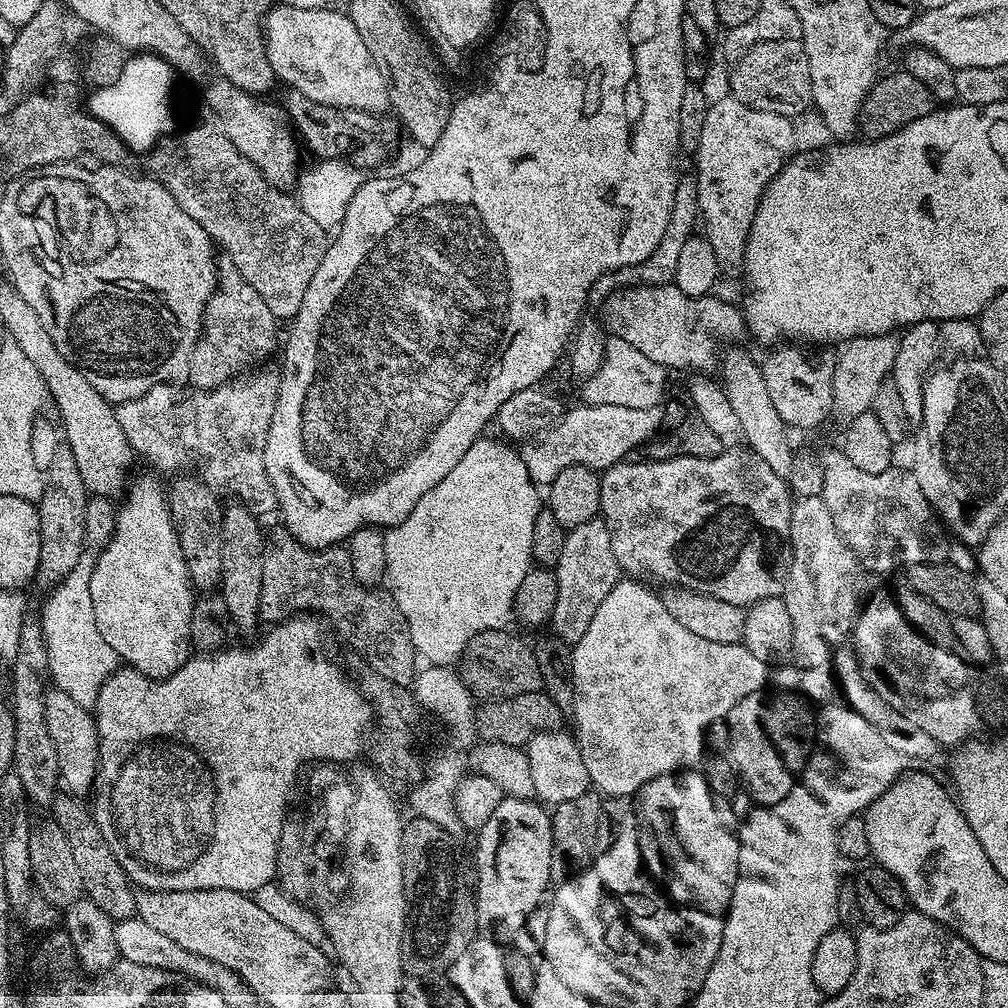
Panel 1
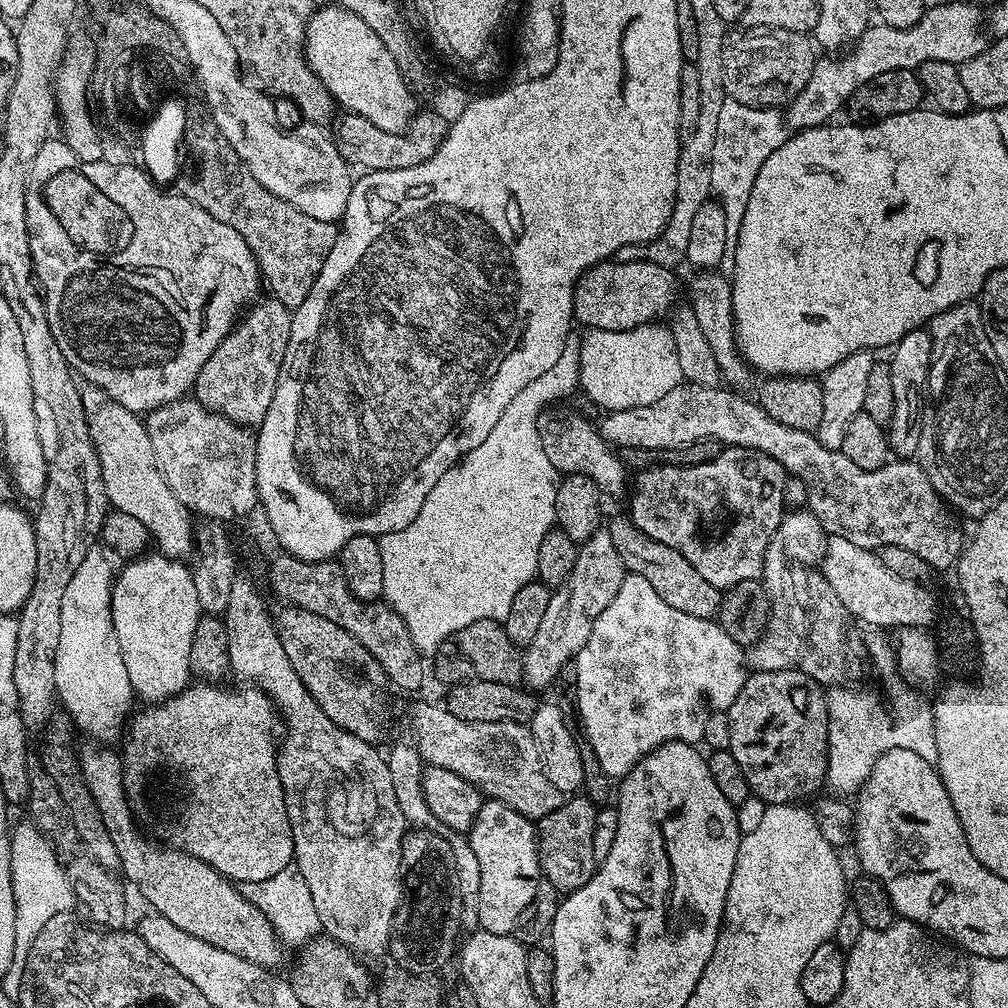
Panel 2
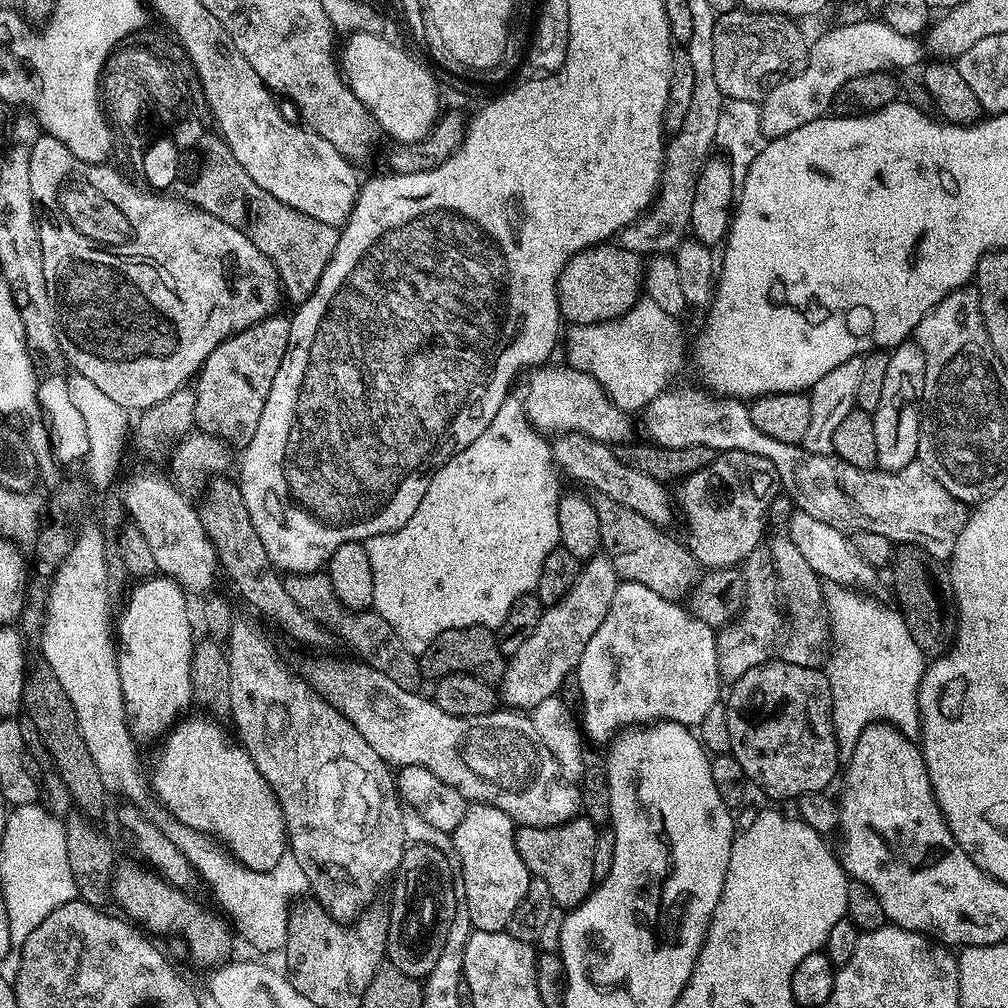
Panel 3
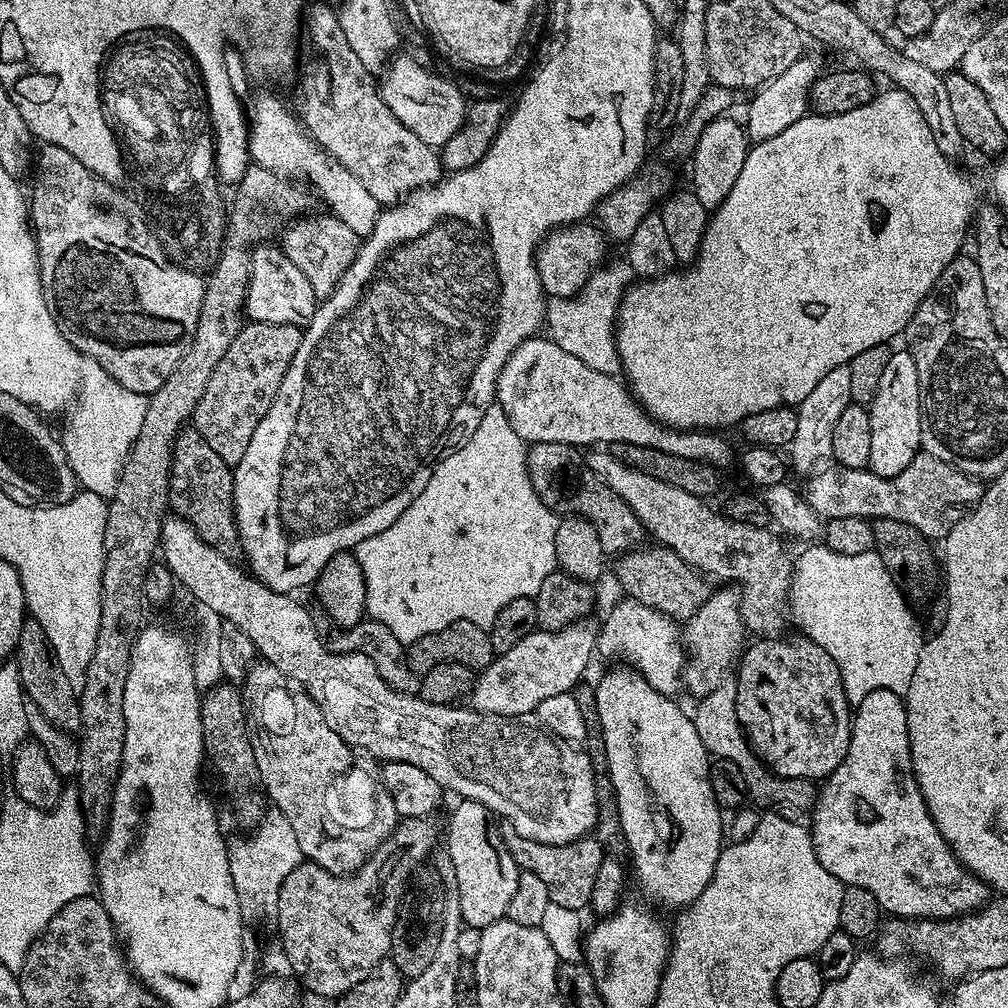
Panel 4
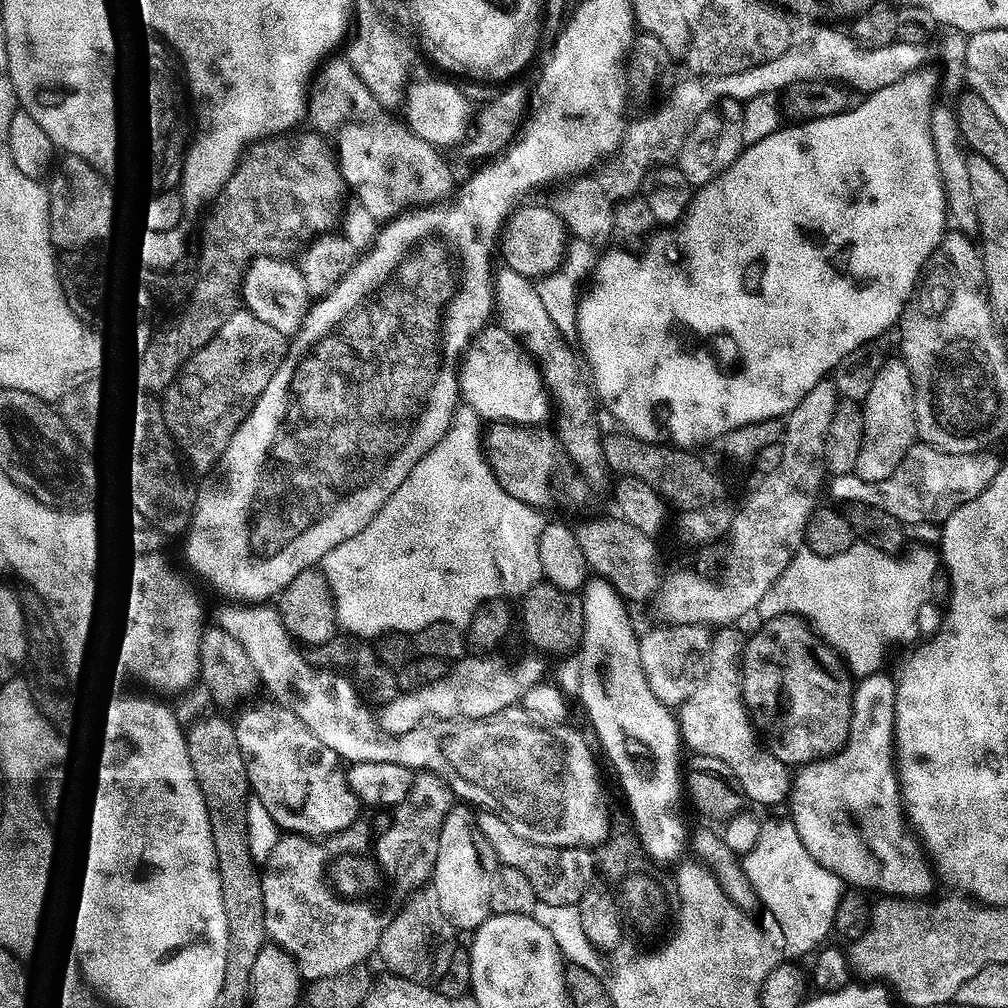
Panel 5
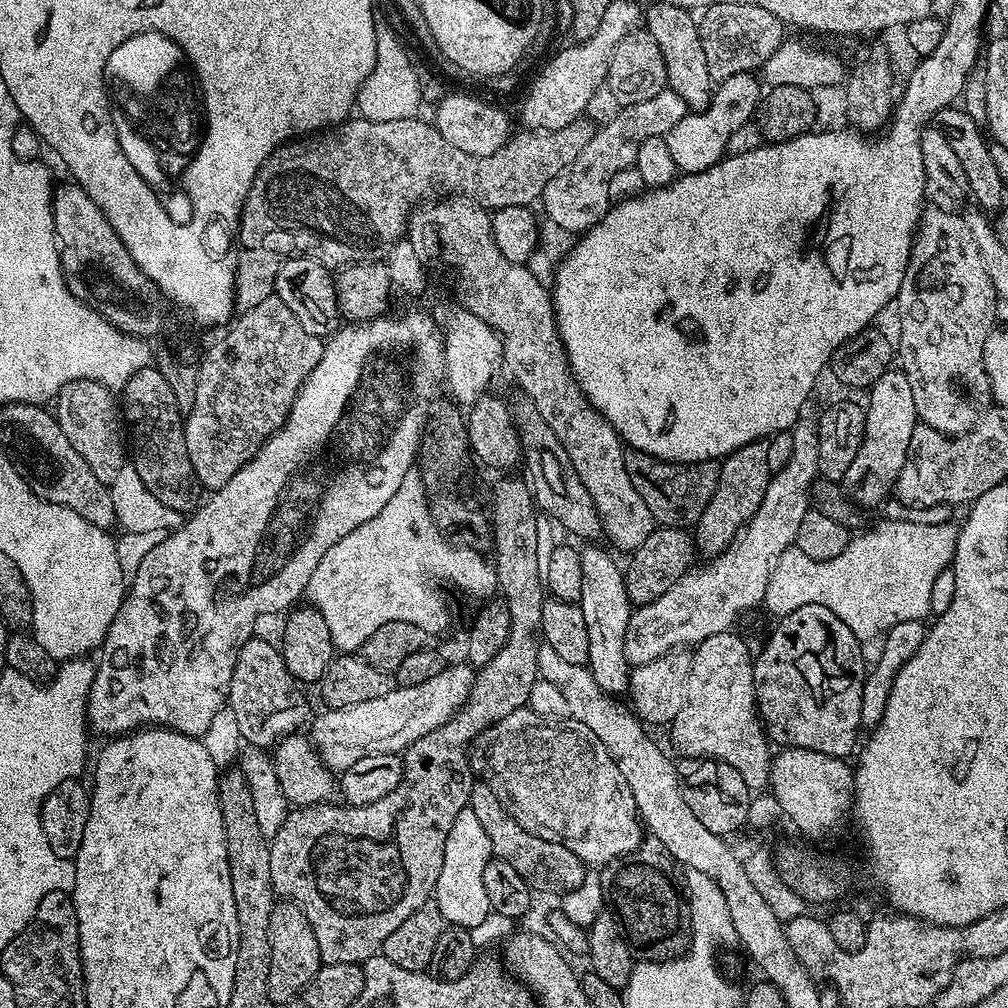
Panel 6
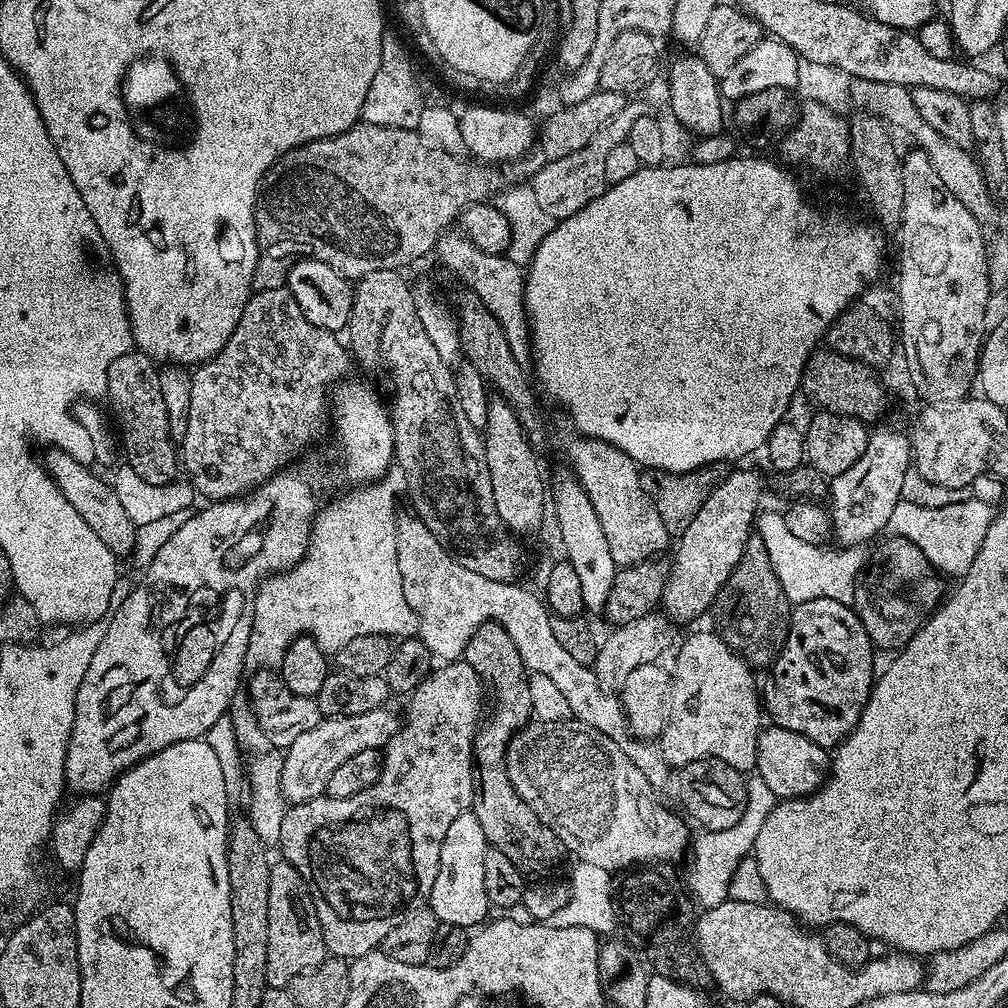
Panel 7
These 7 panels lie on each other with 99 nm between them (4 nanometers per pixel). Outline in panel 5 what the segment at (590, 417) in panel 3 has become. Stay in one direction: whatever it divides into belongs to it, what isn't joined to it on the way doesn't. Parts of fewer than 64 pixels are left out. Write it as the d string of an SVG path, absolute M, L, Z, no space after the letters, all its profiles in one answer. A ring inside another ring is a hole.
M502 326L495 327L477 332L462 357L458 375L463 403L468 403L481 421L543 425L550 416L550 397L540 369L517 337Z

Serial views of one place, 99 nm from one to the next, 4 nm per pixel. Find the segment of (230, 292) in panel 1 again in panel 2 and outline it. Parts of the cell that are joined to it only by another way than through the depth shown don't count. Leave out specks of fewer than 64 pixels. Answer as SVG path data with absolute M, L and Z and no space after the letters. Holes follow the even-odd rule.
M267 298L261 304L253 303L239 317L238 323L229 332L228 337L218 346L220 352L214 350L210 358L206 358L206 366L196 379L195 399L199 400L211 412L230 418L236 424L259 426L266 418L266 410L270 410L270 402L274 398L274 390L278 386L278 374L282 370L282 362L286 358L286 346L290 342L290 326L292 312L278 299Z

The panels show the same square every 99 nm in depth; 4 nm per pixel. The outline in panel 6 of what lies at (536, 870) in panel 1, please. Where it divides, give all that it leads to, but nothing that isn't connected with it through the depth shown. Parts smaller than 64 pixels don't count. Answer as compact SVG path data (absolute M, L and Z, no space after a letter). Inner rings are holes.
M464 808L462 814L454 818L454 826L450 826L442 858L442 870L434 889L434 902L438 910L442 910L442 918L449 925L476 930L488 912L492 911L490 898L486 898L486 882L482 882L482 873L491 859L492 847L490 838L486 838L486 830L482 830L474 810Z

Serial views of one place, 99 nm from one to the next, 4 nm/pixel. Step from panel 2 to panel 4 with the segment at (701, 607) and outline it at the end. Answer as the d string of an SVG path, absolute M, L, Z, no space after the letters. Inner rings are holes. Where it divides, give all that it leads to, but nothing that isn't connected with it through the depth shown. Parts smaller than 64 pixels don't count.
M562 442L531 445L528 448L528 477L538 498L542 498L542 502L550 511L564 516L581 516L583 520L589 520L594 526L594 530L598 530L598 538L602 542L605 553L631 552L641 543L640 539L645 539L644 527L638 522L634 510L630 510L630 506L626 506L626 502L622 502L622 498L618 498L618 494L614 494L614 490L610 490L610 486L606 486L606 482L602 482L588 469L585 453L579 447Z

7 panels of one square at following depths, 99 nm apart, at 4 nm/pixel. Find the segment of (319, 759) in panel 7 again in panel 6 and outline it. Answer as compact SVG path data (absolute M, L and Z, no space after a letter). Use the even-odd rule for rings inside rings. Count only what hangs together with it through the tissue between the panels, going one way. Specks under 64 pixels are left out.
M467 663L446 666L434 678L418 686L397 686L390 694L355 706L328 708L310 724L310 739L324 765L334 774L346 771L358 758L370 754L400 754L418 738L442 727L468 701L472 692L474 672Z

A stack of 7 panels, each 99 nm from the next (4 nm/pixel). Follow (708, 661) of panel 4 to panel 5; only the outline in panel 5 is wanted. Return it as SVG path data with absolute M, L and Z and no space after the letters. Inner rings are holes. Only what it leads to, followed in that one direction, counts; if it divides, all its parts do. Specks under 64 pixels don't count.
M674 624L658 626L654 632L640 636L642 654L642 674L654 692L654 698L666 707L675 709L686 702L696 688L702 672L702 654L710 647L710 632L699 624Z

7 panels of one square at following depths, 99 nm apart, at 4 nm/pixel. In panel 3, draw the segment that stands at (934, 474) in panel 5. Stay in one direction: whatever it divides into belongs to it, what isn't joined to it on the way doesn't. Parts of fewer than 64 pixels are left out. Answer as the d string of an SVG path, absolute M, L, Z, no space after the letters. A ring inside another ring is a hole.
M676 388L673 390L665 390L659 396L649 402L646 407L648 414L648 430L652 434L651 439L657 444L666 446L667 448L681 448L682 446L710 446L716 453L733 452L734 450L742 450L746 454L762 454L762 458L770 458L770 462L774 462L774 470L778 470L780 475L780 487L785 493L788 493L795 504L795 507L801 512L811 514L812 517L818 518L818 522L826 522L830 526L841 530L847 530L849 533L854 532L873 532L874 534L882 534L895 542L897 545L917 544L920 548L926 549L934 558L945 562L951 560L952 551L954 550L954 542L958 542L958 534L962 534L962 526L966 526L968 521L969 505L963 504L961 500L956 498L950 490L946 490L946 486L940 481L939 476L923 462L914 462L910 466L906 466L897 472L886 472L877 470L876 468L859 468L858 466L850 466L850 462L839 460L835 454L831 456L823 456L822 454L814 454L807 452L800 444L791 444L790 442L782 442L778 438L770 438L766 434L762 434L762 430L758 430L758 426L754 426L754 418L750 418L748 413L749 405L735 398L717 398L715 395L707 394L705 391L694 388Z

